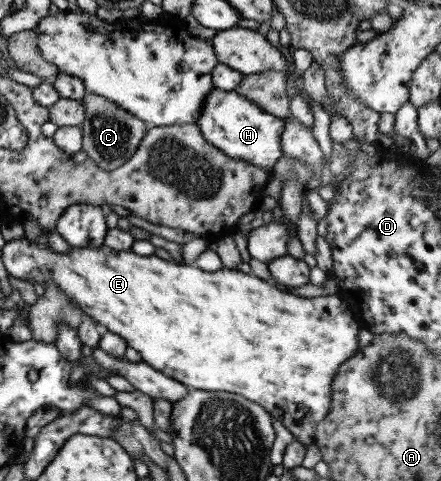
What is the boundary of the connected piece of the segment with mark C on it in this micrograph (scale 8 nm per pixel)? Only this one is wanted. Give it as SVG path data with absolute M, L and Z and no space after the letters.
M86 93L82 102L84 104L83 122L80 125L82 153L102 170L114 170L122 166L134 154L136 146L140 144L141 138L148 130L148 125L117 104L96 94Z

